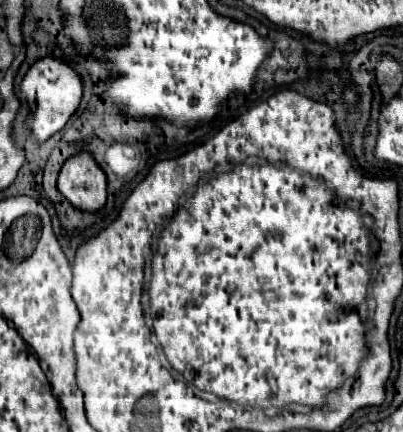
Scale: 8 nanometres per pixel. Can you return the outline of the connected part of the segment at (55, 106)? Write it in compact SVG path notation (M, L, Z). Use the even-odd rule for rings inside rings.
M43 57L43 59L35 61L33 67L27 71L27 75L21 83L21 91L25 93L25 97L31 103L31 113L27 117L27 123L33 129L37 141L43 143L53 133L63 129L65 123L69 121L69 117L77 111L81 97L83 97L83 81L81 81L81 75L65 61L61 61L57 57Z

